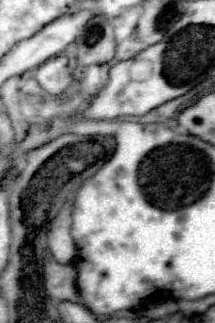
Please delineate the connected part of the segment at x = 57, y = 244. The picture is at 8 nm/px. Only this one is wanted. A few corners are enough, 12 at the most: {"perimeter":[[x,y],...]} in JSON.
{"perimeter":[[71,209],[51,221],[49,251],[57,263],[73,263]]}

